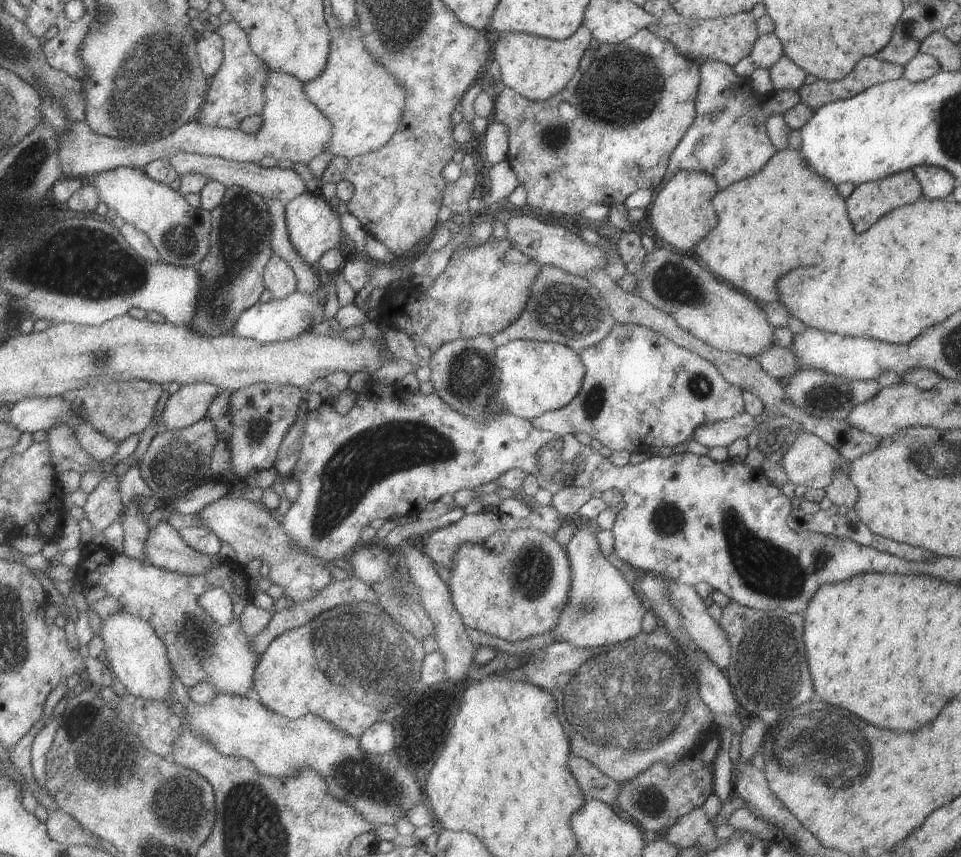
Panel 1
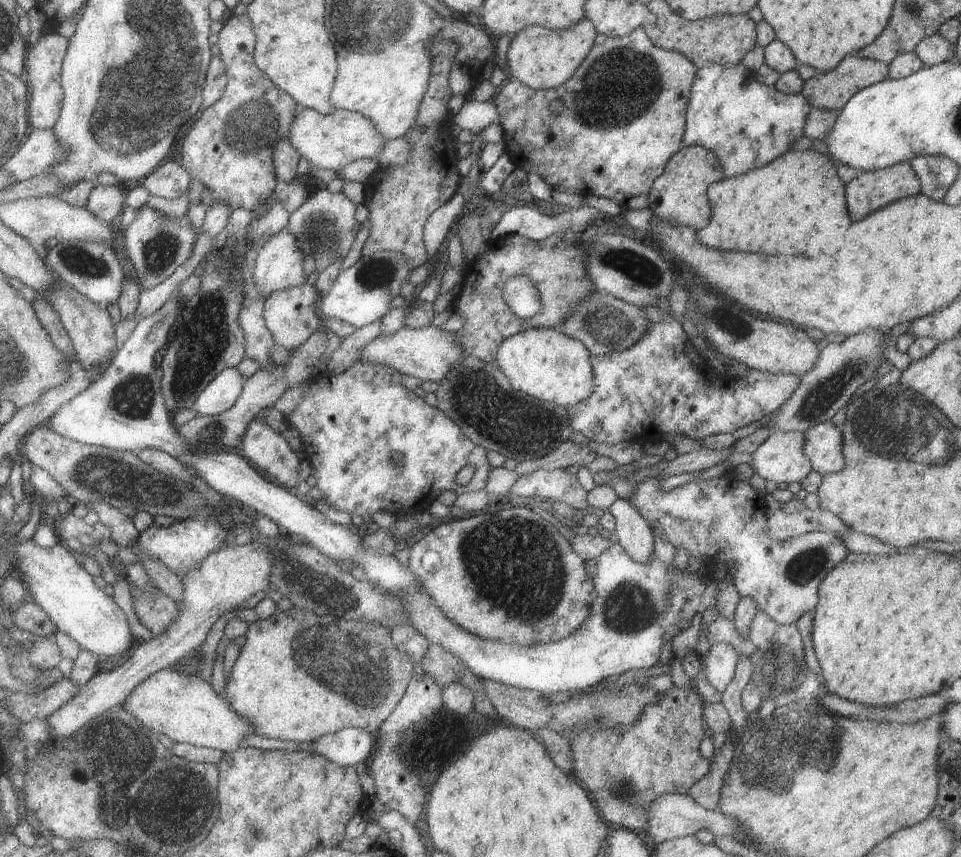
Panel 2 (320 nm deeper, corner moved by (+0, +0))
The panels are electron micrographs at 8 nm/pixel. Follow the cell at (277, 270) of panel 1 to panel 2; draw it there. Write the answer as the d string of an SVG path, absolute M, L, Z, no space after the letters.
M306 283L284 288L267 296L262 306L262 315L274 344L279 344L290 352L305 342L320 326L323 326L324 322L318 314L319 299L320 294L315 290L315 287Z

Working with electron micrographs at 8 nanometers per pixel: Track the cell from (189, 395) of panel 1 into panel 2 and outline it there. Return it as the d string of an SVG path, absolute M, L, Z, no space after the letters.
M225 367L209 381L192 404L199 415L218 415L237 400L246 378L235 368Z

